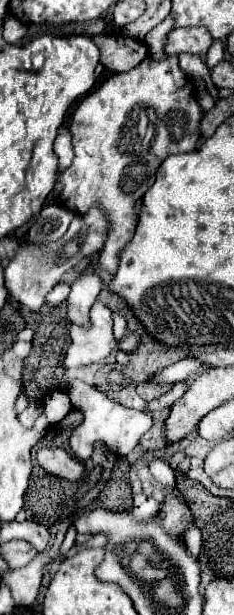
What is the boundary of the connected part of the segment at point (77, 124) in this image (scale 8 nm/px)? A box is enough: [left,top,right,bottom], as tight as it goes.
[53,57,203,273]

